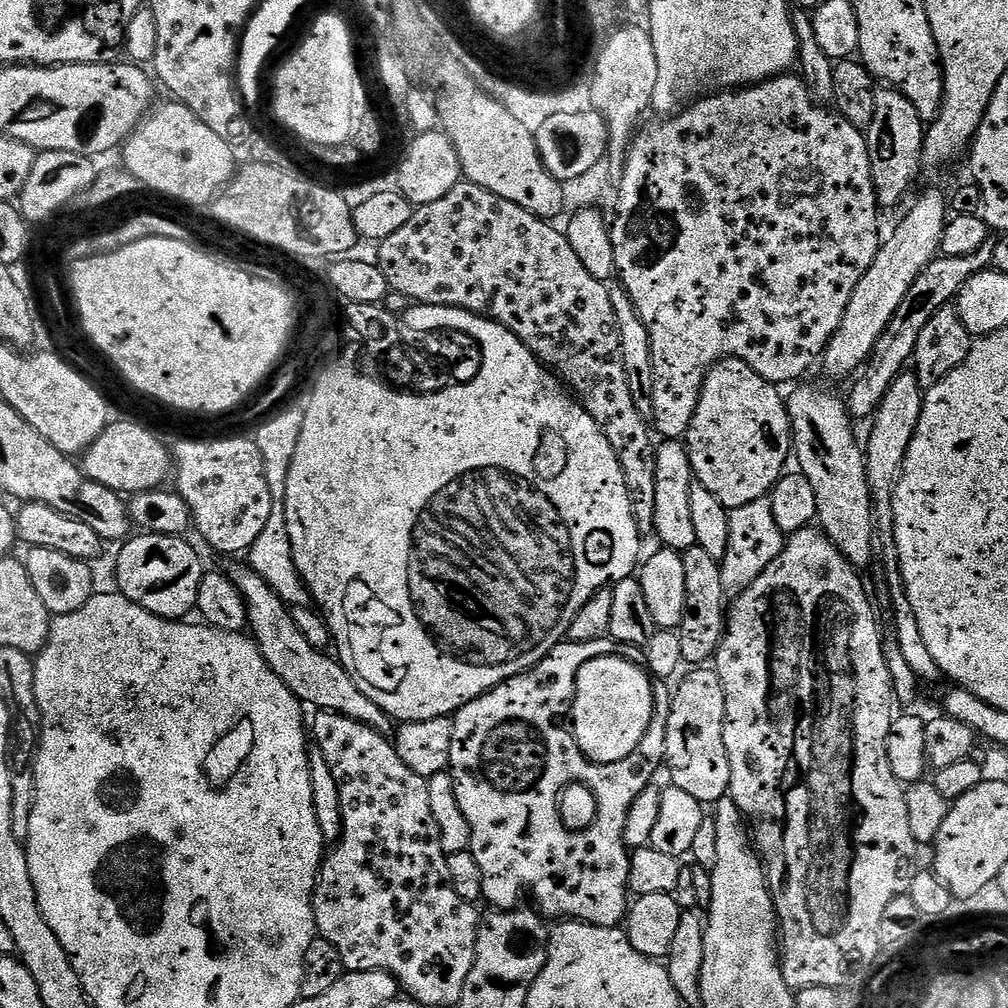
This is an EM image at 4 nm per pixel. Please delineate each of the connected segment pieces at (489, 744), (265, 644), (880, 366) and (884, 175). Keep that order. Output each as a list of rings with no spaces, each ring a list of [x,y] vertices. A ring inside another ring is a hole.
[[[603,638],[592,641],[574,641],[569,639],[562,642],[554,650],[550,650],[550,654],[546,654],[546,658],[542,658],[542,662],[538,662],[530,670],[526,670],[522,674],[518,674],[514,678],[510,678],[506,682],[502,682],[497,688],[492,688],[488,692],[484,692],[478,698],[474,698],[468,704],[463,706],[451,717],[452,721],[452,745],[450,746],[450,762],[448,768],[452,777],[452,789],[458,798],[458,806],[462,810],[462,814],[468,823],[468,839],[470,841],[470,851],[474,862],[478,862],[479,868],[484,875],[484,895],[485,901],[492,903],[491,907],[496,910],[512,910],[517,907],[516,904],[524,896],[524,891],[529,888],[532,896],[536,899],[535,907],[539,909],[545,917],[560,916],[556,918],[567,918],[570,920],[582,920],[586,924],[597,924],[598,926],[606,926],[607,928],[615,928],[625,923],[630,907],[630,893],[628,890],[628,879],[630,878],[630,849],[624,843],[624,835],[626,834],[626,818],[630,814],[630,806],[634,806],[634,798],[638,798],[638,794],[642,794],[642,790],[653,787],[656,771],[662,768],[665,763],[664,759],[664,738],[660,734],[652,734],[645,738],[637,749],[634,750],[629,757],[613,764],[593,764],[584,756],[582,750],[579,749],[578,742],[573,736],[573,729],[565,722],[569,719],[572,711],[572,704],[575,702],[575,680],[578,678],[578,670],[599,656],[623,656],[636,658],[641,655],[642,649],[633,644],[619,644],[618,641],[611,638]],[[568,784],[585,784],[593,794],[596,795],[598,802],[598,814],[594,818],[594,822],[586,830],[581,832],[572,832],[562,822],[560,817],[560,793]]]
[[[243,566],[230,572],[231,582],[238,589],[245,602],[247,627],[251,630],[251,639],[260,647],[270,670],[286,682],[286,686],[305,705],[313,704],[313,709],[325,712],[338,712],[351,720],[357,720],[373,728],[375,732],[391,733],[394,728],[392,717],[388,716],[350,678],[350,674],[335,655],[324,656],[321,649],[310,646],[298,630],[292,617],[292,608],[271,589],[271,587],[253,570]]]
[[[989,238],[986,242],[982,242],[982,246],[978,246],[978,250],[974,250],[974,254],[937,255],[936,259],[931,260],[922,270],[922,274],[914,278],[914,286],[910,286],[906,298],[902,298],[902,306],[898,306],[894,318],[890,318],[887,330],[882,334],[882,338],[878,338],[875,350],[856,378],[860,380],[853,379],[852,389],[846,392],[848,414],[853,421],[860,422],[864,419],[867,421],[875,416],[890,386],[896,381],[896,377],[905,371],[907,364],[904,363],[907,360],[909,363],[913,359],[918,346],[918,334],[922,334],[926,322],[930,322],[930,318],[934,318],[938,310],[949,307],[962,290],[962,286],[966,286],[966,282],[974,278],[974,274],[993,267],[992,255],[995,245],[996,240]]]
[[[877,91],[874,122],[870,122],[866,135],[876,202],[881,209],[894,207],[911,190],[916,175],[922,169],[925,131],[925,121],[921,120],[918,110],[914,110],[914,106],[901,92]]]

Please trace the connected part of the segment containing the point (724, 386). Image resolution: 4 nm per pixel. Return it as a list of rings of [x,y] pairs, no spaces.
[[[731,358],[717,362],[704,377],[698,406],[688,427],[686,447],[693,477],[729,510],[767,497],[784,475],[784,463],[793,455],[792,422],[788,419],[785,397],[780,397],[780,392],[777,385],[759,376],[746,362]]]

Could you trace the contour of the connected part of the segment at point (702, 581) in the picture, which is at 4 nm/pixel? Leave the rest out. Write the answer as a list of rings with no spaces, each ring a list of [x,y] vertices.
[[[699,546],[688,548],[682,554],[686,569],[686,610],[679,626],[682,658],[688,666],[704,666],[715,657],[724,640],[726,629],[726,595],[722,584],[721,561],[714,559]]]

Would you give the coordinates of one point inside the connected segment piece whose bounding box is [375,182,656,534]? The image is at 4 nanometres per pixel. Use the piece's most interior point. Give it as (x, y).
(471, 250)

